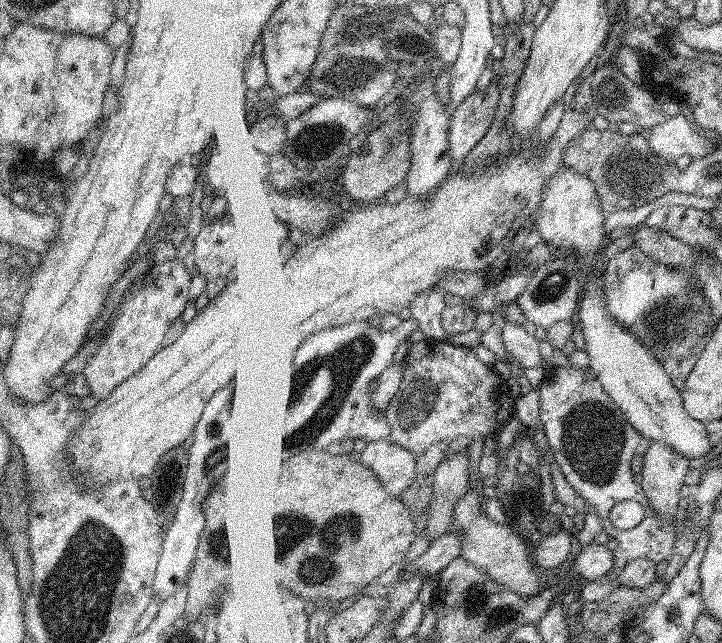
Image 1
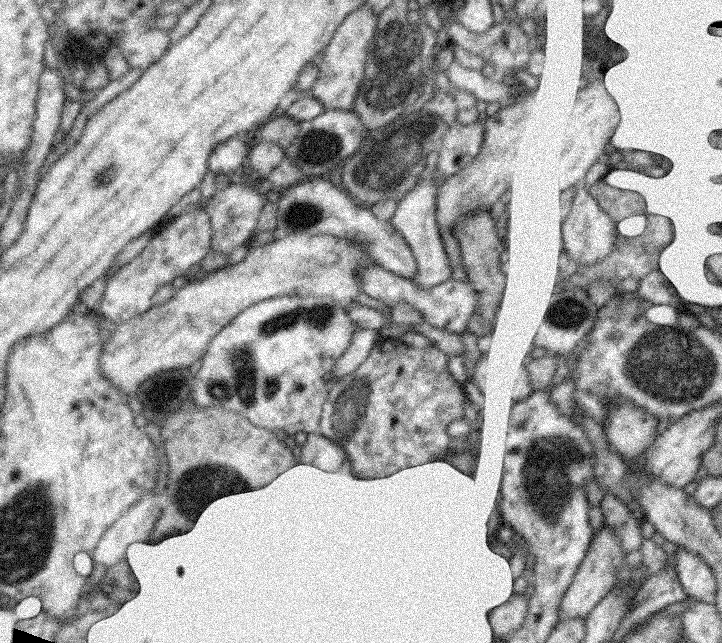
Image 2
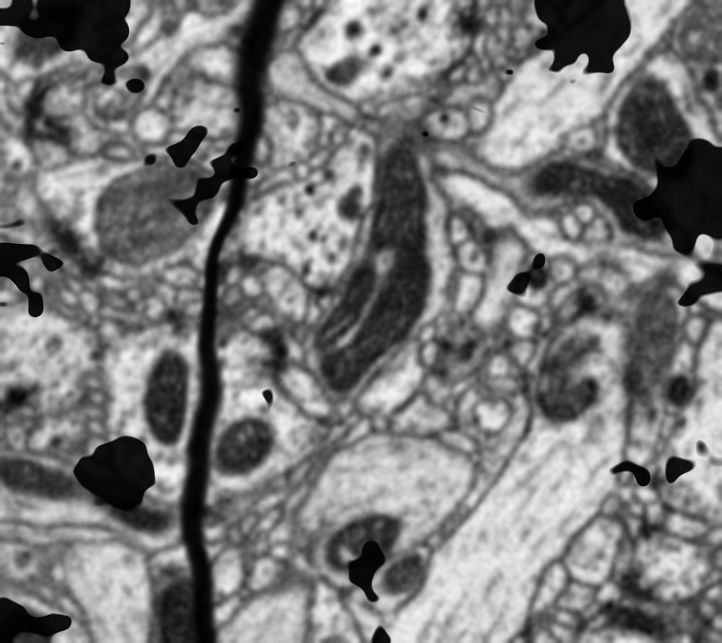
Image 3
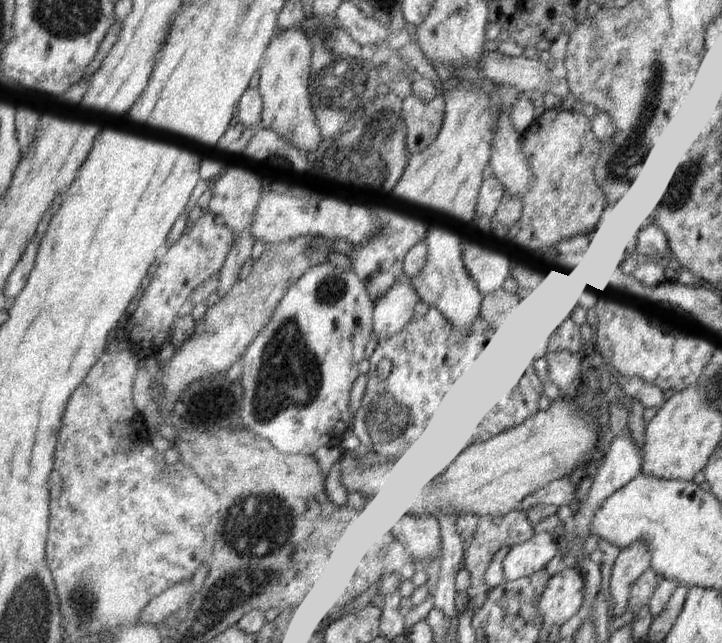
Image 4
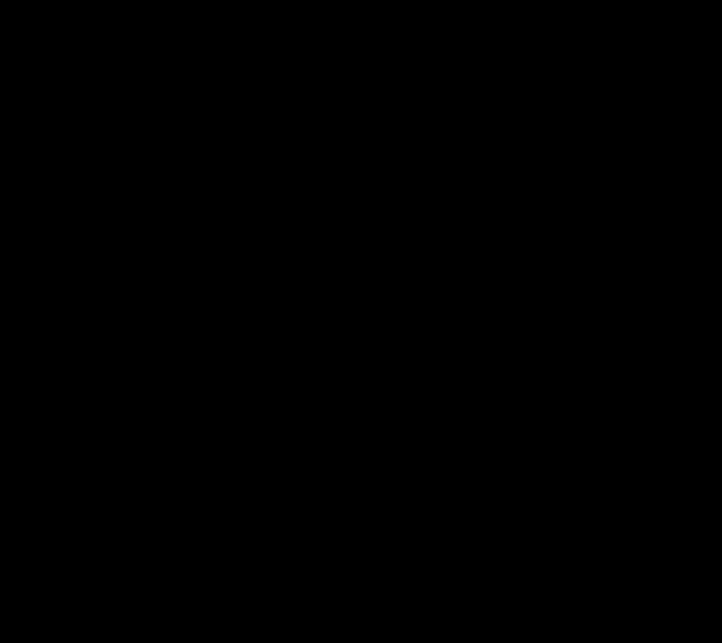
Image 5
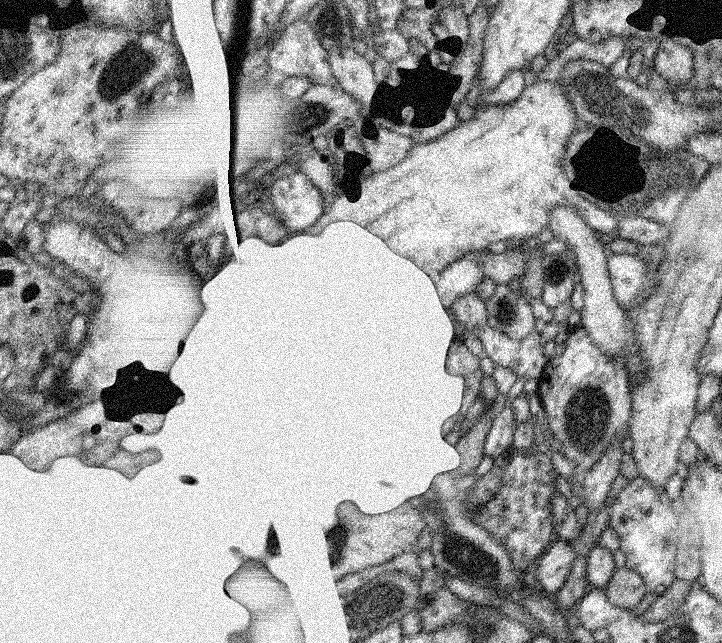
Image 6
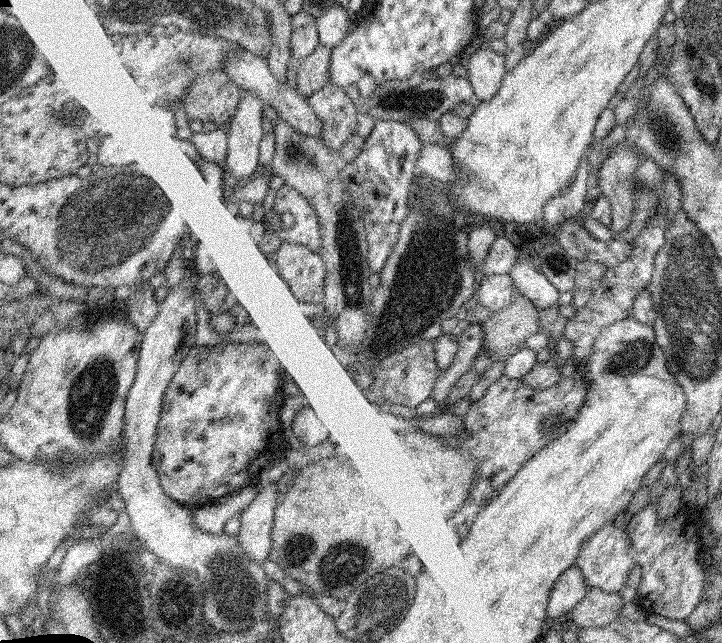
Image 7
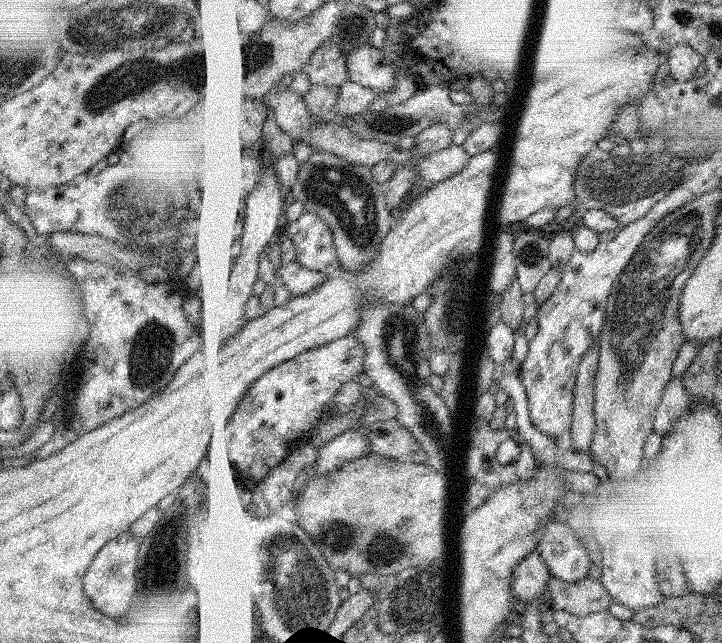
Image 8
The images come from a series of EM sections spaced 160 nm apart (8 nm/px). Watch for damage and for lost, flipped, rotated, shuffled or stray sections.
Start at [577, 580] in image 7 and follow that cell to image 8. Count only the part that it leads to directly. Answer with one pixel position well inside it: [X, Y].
[531, 578]

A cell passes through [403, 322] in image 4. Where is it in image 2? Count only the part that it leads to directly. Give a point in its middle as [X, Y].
[364, 341]

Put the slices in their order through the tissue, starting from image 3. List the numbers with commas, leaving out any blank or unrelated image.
3, 7, 8, 6, 1, 2, 4

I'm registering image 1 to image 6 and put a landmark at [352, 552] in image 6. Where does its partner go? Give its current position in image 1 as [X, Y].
[367, 554]

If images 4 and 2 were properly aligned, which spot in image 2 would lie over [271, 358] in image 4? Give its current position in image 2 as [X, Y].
[243, 345]

